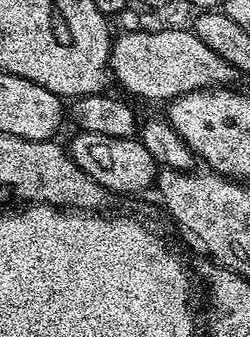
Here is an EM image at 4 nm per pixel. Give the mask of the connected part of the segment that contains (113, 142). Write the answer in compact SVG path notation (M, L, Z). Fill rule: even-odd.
M74 133L67 149L79 168L86 172L96 183L99 183L108 193L135 194L156 183L159 169L151 152L136 137L102 136L98 133Z

